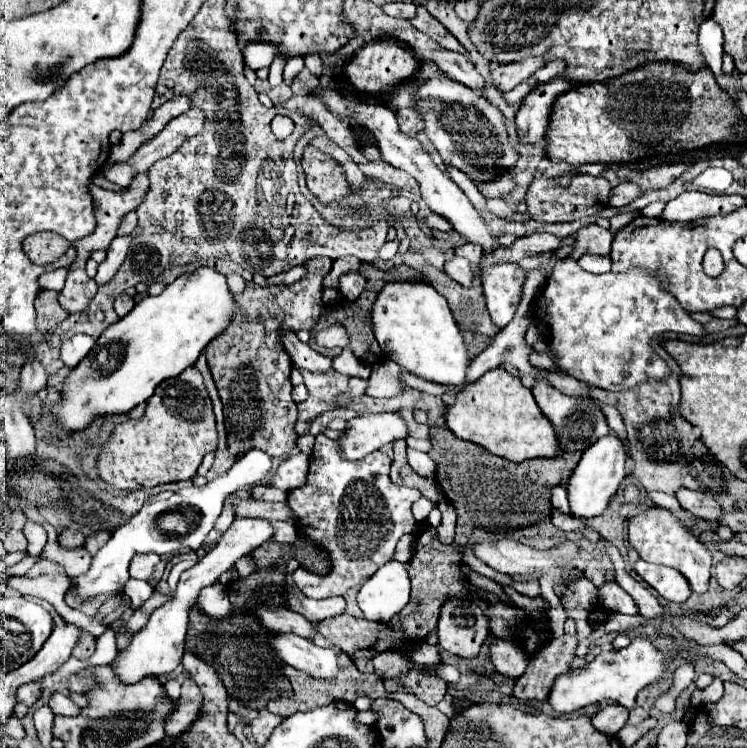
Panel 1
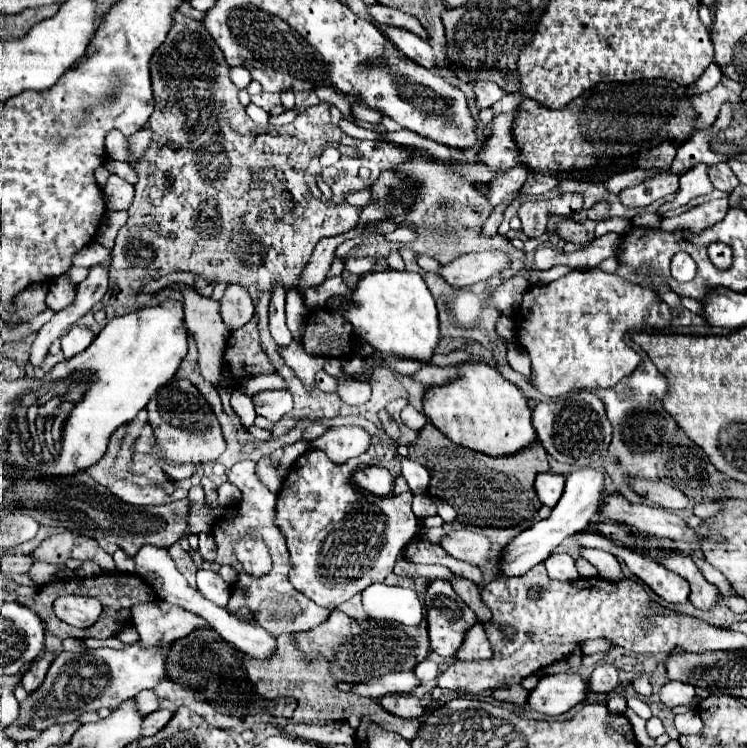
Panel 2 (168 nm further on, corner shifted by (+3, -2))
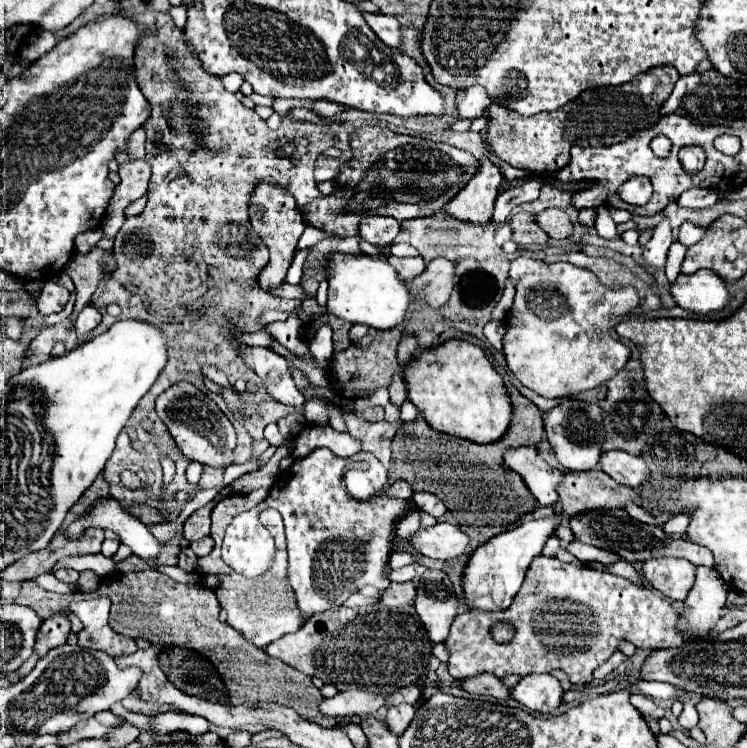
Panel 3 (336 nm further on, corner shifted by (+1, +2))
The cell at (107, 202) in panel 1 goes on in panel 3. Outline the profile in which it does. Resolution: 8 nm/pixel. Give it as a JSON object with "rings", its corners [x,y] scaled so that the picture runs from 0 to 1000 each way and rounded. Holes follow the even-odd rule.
{"rings":[[[63,376],[58,392],[50,400],[50,410],[55,421],[68,421],[68,418],[79,418],[90,402],[92,402],[92,389],[74,376]]]}

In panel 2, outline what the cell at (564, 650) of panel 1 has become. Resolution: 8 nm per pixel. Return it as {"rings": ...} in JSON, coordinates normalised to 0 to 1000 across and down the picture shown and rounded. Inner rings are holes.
{"rings":[[[687,916],[687,918],[668,918],[660,921],[657,932],[665,937],[679,937],[679,940],[689,940],[689,943],[700,943],[705,934],[705,924],[697,916]]]}

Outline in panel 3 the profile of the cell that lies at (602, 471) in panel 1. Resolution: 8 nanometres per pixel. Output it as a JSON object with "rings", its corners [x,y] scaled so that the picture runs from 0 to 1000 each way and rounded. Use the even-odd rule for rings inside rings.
{"rings":[[[740,683],[738,691],[705,697],[684,710],[676,710],[660,718],[649,729],[639,731],[625,753],[622,771],[617,777],[628,811],[636,811],[644,817],[660,817],[660,814],[676,814],[679,809],[684,809],[689,793],[700,779],[703,763],[711,755],[711,747],[724,742],[730,726],[746,710],[751,697],[754,697],[754,686]]]}

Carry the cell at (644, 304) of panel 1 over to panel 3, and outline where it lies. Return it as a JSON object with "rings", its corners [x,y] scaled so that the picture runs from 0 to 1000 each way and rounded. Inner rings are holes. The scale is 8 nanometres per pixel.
{"rings":[[[714,346],[684,349],[681,370],[689,378],[692,394],[687,410],[679,418],[681,440],[673,451],[673,472],[679,477],[681,493],[703,517],[727,531],[756,531],[807,515],[831,496],[831,491],[845,477],[845,467],[818,448],[818,424],[842,421],[858,408],[850,384],[807,384],[802,373],[797,373],[797,368],[791,368],[786,360],[770,357],[764,352],[732,354]]]}

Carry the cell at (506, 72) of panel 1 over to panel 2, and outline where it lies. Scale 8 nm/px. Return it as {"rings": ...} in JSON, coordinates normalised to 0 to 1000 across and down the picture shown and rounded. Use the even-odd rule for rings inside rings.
{"rings":[[[639,108],[633,122],[636,122],[636,140],[641,146],[657,143],[663,135],[668,135],[676,127],[676,122],[671,122],[671,116],[665,116],[663,111],[655,111],[655,108]]]}

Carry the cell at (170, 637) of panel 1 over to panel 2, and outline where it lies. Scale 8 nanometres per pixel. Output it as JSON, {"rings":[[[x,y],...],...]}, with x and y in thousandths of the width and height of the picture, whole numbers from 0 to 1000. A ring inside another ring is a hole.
{"rings":[[[189,860],[170,862],[165,870],[154,868],[114,868],[106,873],[82,870],[68,886],[60,910],[52,921],[39,926],[25,940],[25,969],[33,975],[60,977],[66,969],[95,967],[108,953],[130,951],[135,945],[154,948],[159,940],[181,932],[191,921],[205,921],[221,908],[221,876],[224,865],[191,870]]]}

